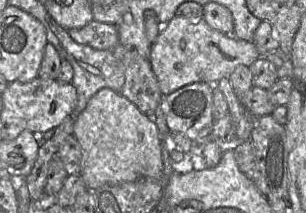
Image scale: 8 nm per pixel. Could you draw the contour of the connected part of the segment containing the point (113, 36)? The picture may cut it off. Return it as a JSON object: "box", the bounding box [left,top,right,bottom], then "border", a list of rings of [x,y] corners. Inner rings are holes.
{"box":[68,20,118,50],"border":[[[92,20],[86,26],[68,31],[71,38],[79,44],[94,49],[107,50],[118,43],[118,31],[114,24]]]}

